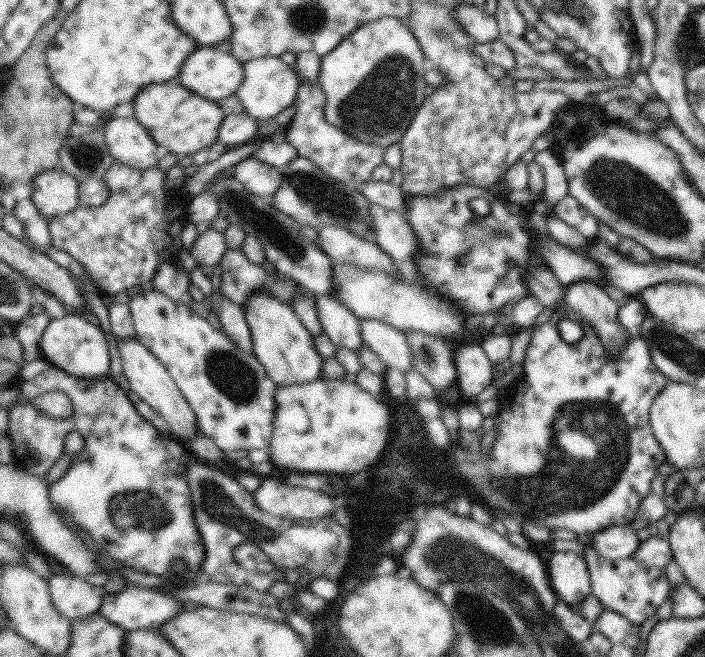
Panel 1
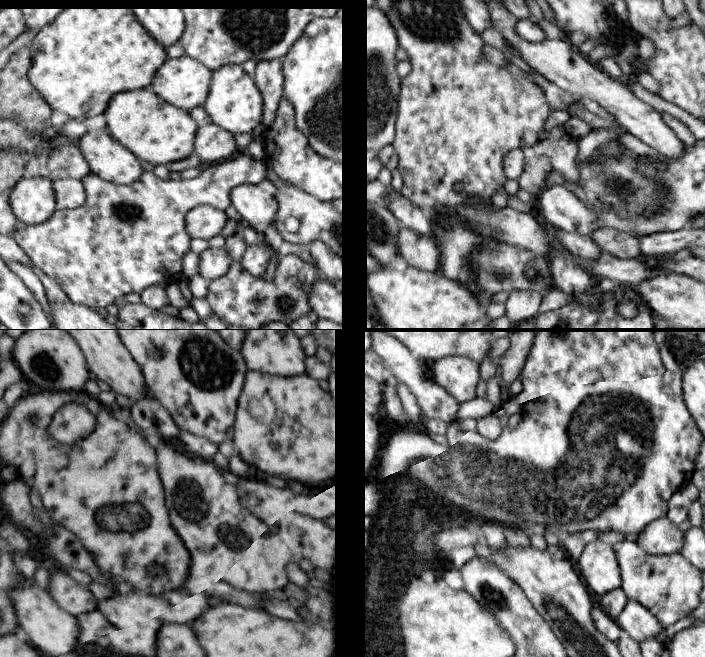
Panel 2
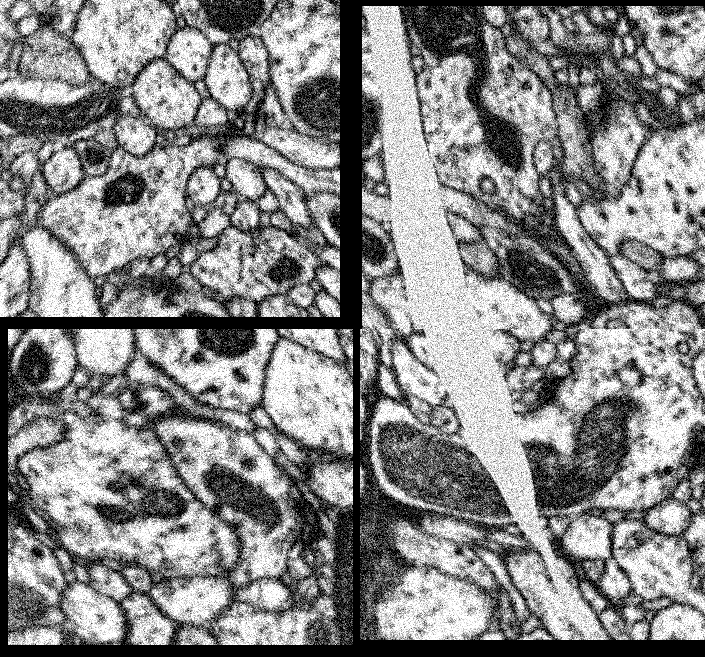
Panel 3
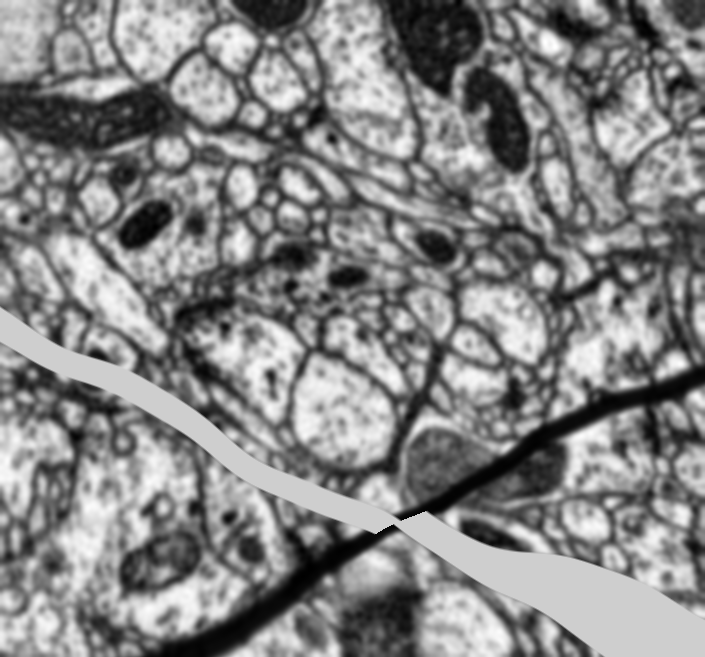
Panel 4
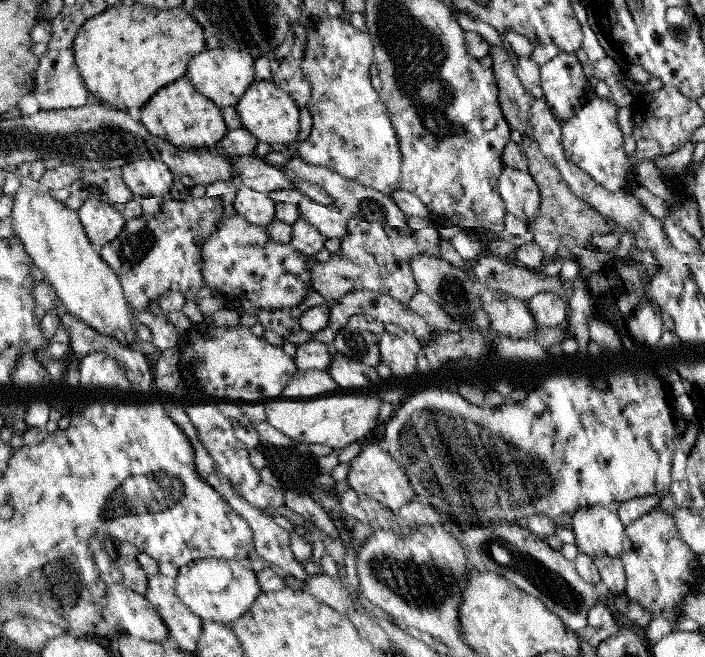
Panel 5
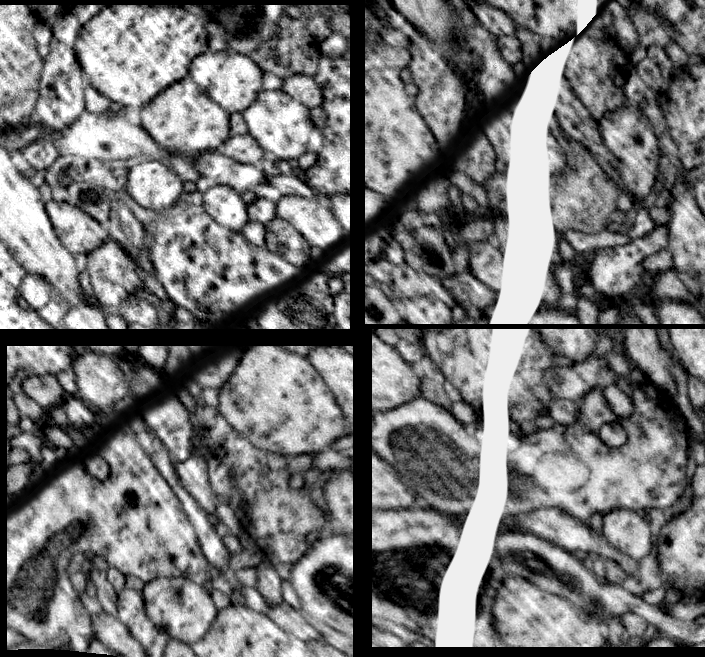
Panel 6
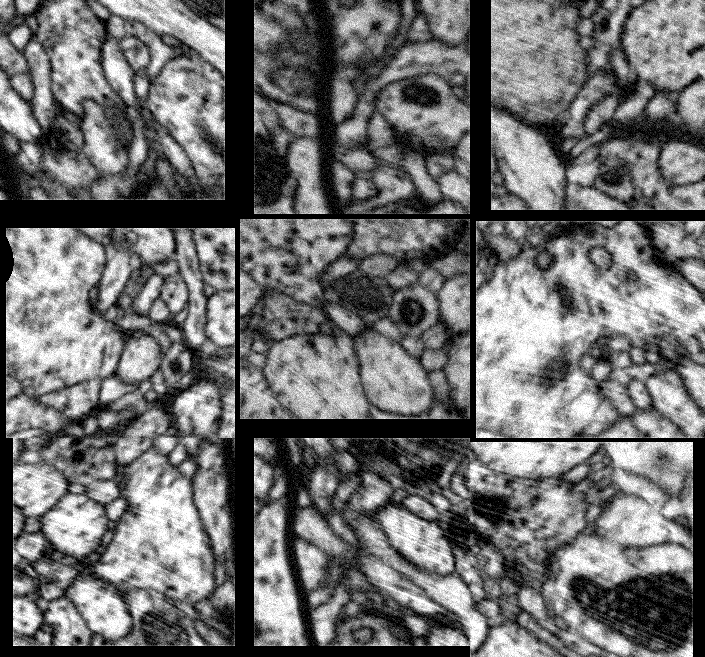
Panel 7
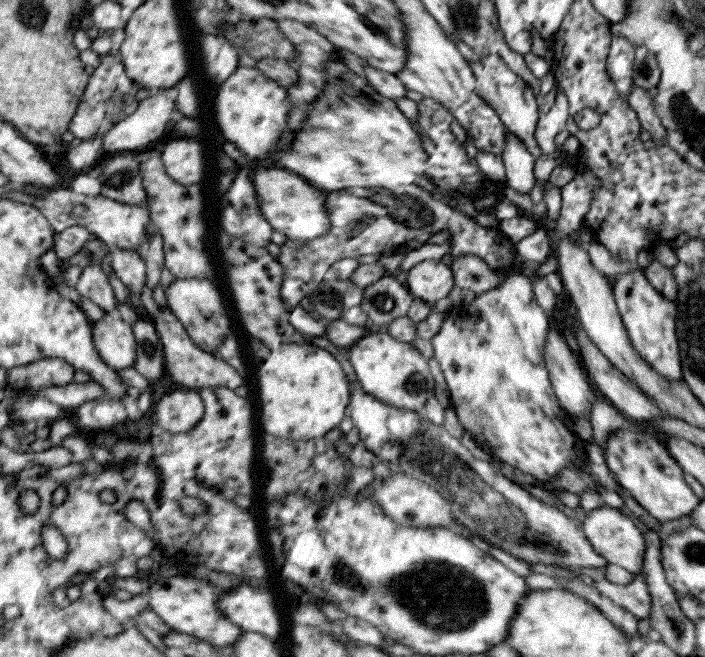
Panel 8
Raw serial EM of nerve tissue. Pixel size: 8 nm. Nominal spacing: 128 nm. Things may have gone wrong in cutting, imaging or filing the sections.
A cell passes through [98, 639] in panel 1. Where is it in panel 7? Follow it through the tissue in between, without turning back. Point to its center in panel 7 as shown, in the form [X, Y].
[668, 392]

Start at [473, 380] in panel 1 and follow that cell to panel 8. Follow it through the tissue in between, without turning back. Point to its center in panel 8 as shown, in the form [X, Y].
[432, 279]

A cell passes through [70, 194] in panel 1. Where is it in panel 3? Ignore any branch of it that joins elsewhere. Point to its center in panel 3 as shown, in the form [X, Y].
[64, 172]

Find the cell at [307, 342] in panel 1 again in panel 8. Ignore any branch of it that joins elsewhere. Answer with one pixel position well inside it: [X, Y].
[396, 371]

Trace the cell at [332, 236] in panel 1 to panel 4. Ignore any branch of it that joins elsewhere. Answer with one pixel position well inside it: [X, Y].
[341, 195]

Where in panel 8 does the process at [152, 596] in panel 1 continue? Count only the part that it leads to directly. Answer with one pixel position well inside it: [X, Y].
[264, 610]

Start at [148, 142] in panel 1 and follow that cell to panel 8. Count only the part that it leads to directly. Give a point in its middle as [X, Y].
[193, 162]

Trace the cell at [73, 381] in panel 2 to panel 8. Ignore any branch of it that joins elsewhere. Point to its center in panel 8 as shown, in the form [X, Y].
[117, 342]

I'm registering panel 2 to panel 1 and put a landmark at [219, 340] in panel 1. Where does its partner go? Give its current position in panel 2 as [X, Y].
[201, 337]

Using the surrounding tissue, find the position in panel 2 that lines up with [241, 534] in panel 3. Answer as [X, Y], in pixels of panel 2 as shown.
[207, 555]

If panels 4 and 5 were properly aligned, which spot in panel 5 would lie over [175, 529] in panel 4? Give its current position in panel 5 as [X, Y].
[169, 469]

